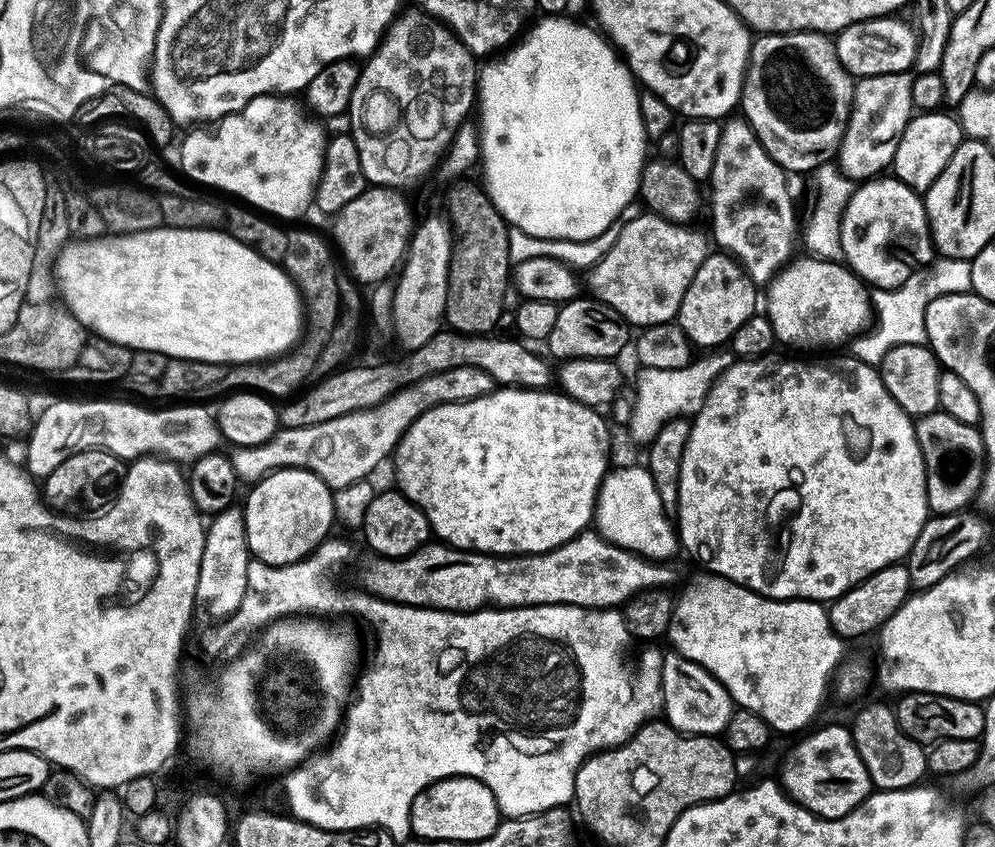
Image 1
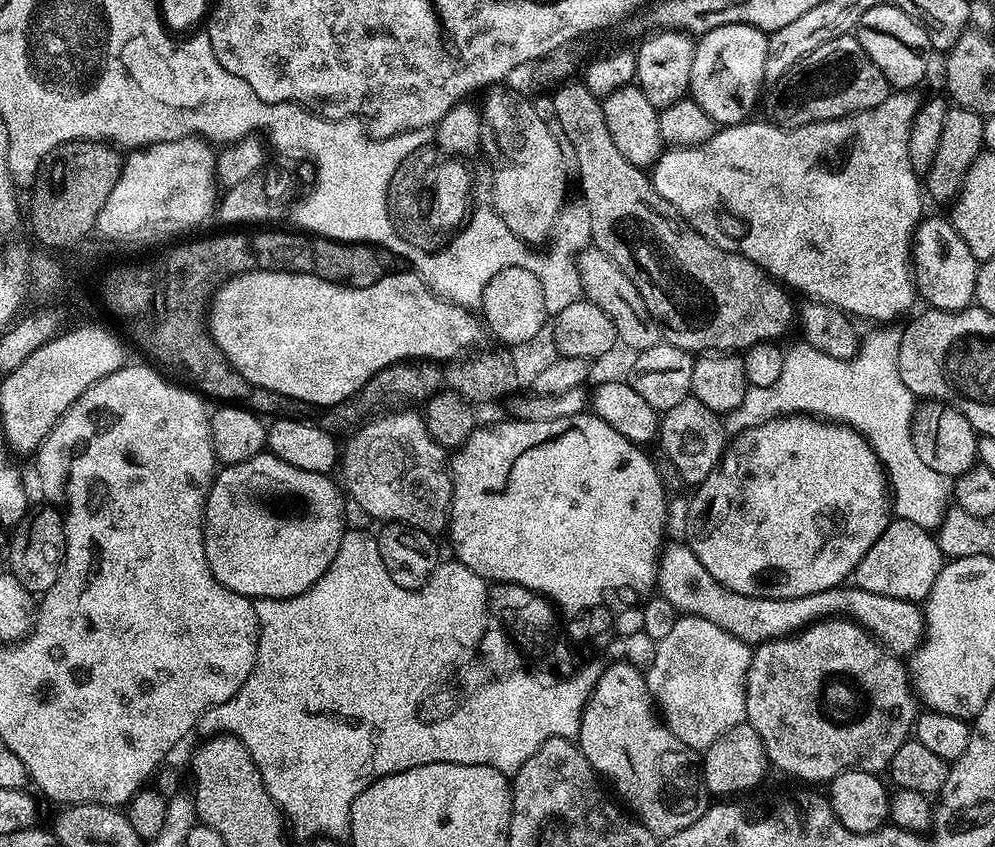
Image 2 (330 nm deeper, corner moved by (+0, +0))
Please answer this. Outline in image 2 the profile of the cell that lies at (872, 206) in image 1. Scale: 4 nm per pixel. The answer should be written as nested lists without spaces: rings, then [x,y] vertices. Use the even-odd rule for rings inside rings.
[[[928,215],[921,219],[912,233],[910,263],[914,269],[914,287],[929,309],[960,312],[975,301],[978,262],[970,254],[970,246],[954,230],[951,219]]]

